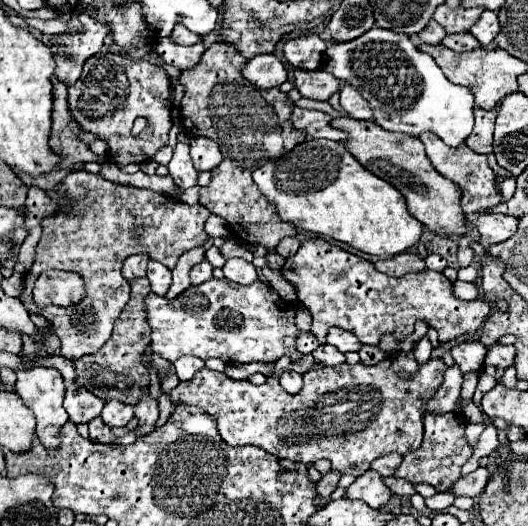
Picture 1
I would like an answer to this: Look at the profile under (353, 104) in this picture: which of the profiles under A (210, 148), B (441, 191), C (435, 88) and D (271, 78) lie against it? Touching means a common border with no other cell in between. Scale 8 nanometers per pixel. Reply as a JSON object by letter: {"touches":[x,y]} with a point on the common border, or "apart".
{"A":"apart","B":{"touches":[358,119]},"C":{"touches":[361,96]},"D":"apart"}

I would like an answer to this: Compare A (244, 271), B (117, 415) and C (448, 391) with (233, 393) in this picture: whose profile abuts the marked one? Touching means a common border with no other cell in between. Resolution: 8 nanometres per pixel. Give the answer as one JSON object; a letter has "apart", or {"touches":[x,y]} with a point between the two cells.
{"A":"apart","B":"apart","C":{"touches":[432,396]}}

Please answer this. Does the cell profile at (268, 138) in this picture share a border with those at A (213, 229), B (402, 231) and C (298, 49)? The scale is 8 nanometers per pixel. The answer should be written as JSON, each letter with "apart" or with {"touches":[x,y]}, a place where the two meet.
{"A":{"touches":[223,220]},"B":{"touches":[266,196]},"C":"apart"}

